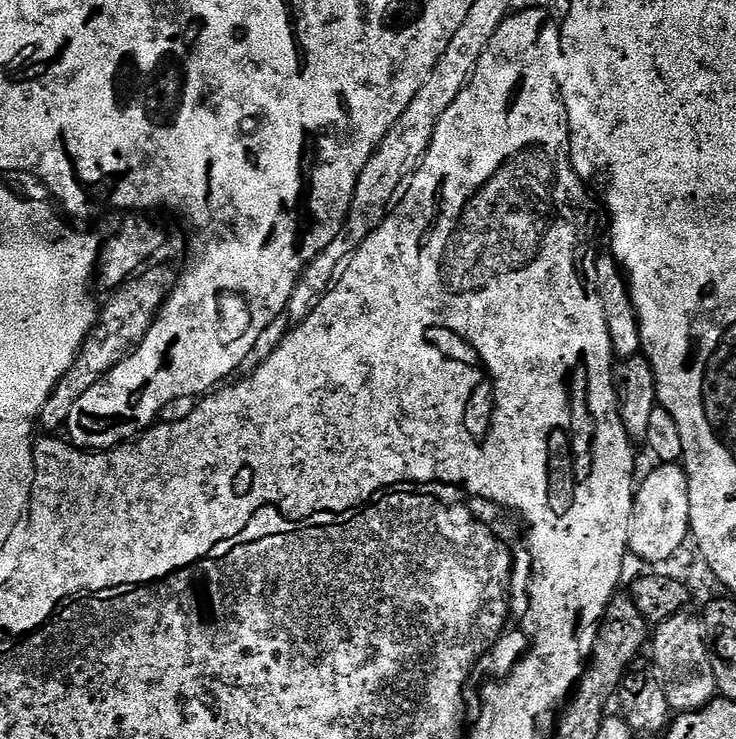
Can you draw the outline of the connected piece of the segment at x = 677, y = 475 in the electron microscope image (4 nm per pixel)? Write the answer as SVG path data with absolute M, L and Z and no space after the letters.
M657 463L648 477L639 481L632 502L632 521L628 531L630 552L646 563L662 563L690 538L690 490L688 476L680 464Z

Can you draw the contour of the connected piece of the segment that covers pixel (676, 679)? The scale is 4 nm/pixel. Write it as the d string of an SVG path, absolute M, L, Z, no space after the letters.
M688 610L674 614L663 624L655 625L654 631L650 636L650 652L652 648L652 660L655 671L664 682L668 707L673 713L696 712L699 708L704 708L714 699L717 699L716 679L714 670L710 666L708 657L708 647L704 641L704 625L699 615L691 616Z

